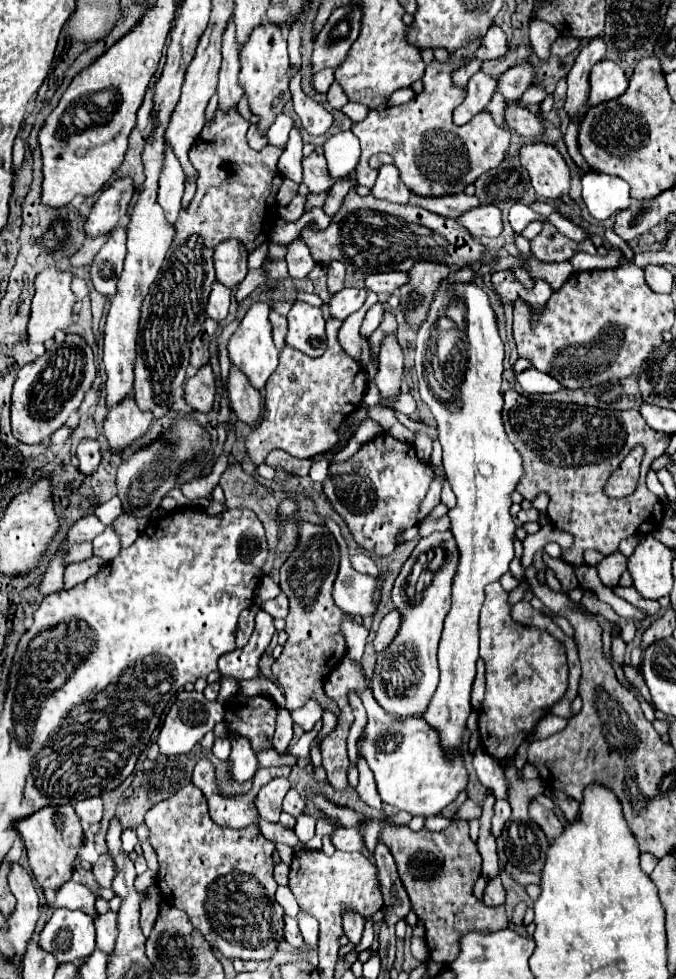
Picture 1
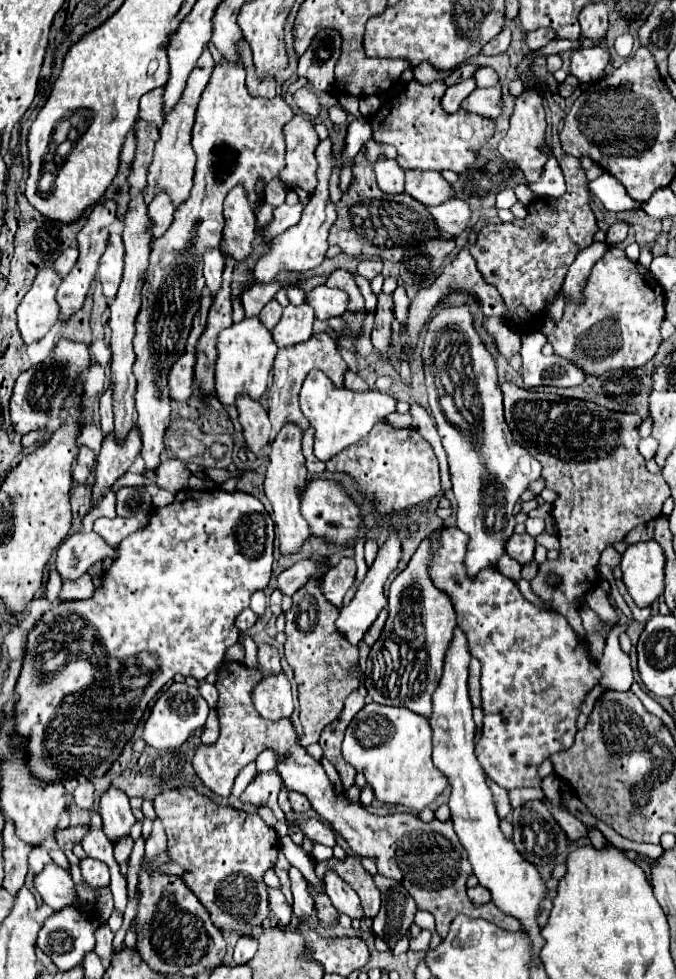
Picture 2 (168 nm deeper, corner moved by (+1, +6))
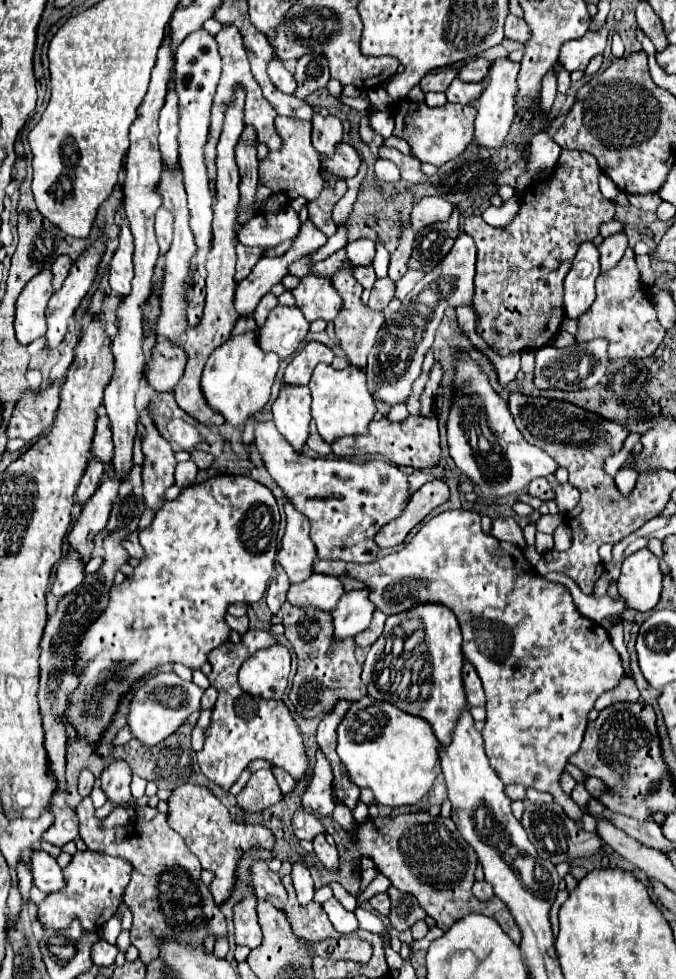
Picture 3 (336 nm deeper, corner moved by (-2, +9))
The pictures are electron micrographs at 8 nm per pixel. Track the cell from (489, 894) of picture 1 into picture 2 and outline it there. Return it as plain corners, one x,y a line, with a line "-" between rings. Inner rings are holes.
476,886
476,888
468,888
468,898
476,904
486,904
490,902
490,894
488,890
484,890
484,886

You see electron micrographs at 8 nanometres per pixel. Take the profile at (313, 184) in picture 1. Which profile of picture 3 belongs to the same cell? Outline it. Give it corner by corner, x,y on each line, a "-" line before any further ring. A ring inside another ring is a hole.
277,117
275,129
283,139
283,147
277,153
269,153
267,159
259,165
259,189
255,199
255,209
259,213
277,211
299,195
303,195
307,201
313,201
323,189
323,179
319,173
319,155
311,145
311,123
291,117

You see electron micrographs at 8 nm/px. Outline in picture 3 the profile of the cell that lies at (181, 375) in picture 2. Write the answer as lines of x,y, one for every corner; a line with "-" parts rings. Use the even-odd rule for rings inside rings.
159,339
151,349
151,359
145,367
145,379
155,391
173,391
187,365
187,353
181,347
171,347
167,339

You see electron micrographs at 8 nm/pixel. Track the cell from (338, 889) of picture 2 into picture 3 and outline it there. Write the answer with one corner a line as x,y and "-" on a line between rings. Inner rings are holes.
323,835
315,837
313,841
313,847
315,847
315,853
317,853
317,859
319,863
329,869
329,871
339,871
339,853
335,847
331,847

